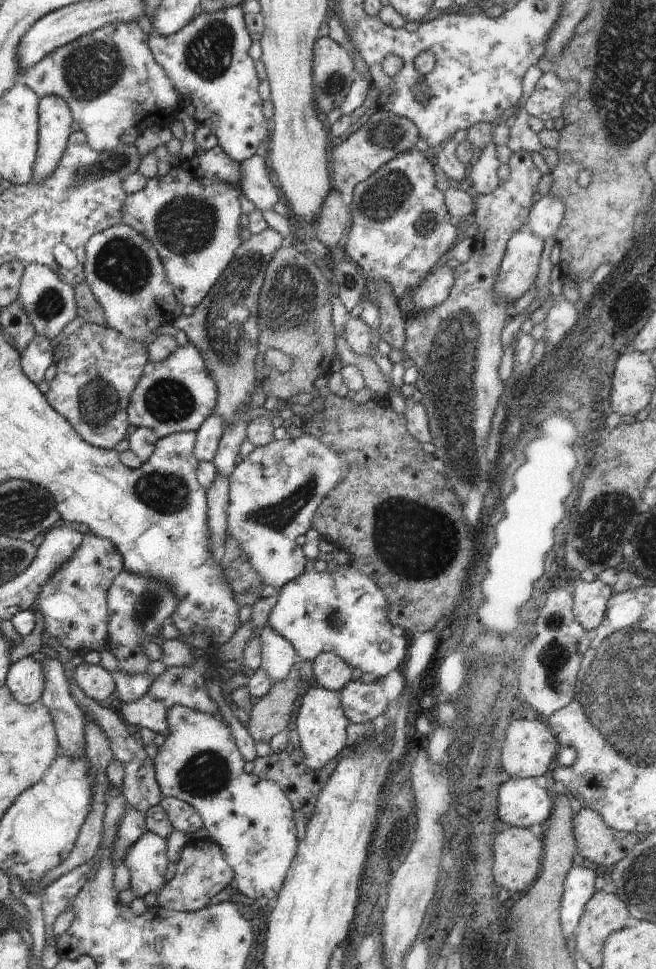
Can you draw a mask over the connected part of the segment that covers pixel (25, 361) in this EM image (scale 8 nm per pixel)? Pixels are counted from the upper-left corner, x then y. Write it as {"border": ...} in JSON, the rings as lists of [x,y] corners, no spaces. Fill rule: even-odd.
{"border":[[[36,334],[21,352],[20,366],[24,374],[37,386],[44,380],[44,373],[53,362],[54,351],[51,340]]]}

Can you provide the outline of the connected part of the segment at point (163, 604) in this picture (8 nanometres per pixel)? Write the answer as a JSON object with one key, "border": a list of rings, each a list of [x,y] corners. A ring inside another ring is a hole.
{"border":[[[126,570],[120,571],[107,594],[110,652],[118,660],[119,671],[135,675],[146,674],[148,664],[152,661],[143,653],[141,644],[144,641],[160,640],[159,630],[173,613],[176,603],[175,594],[168,585]]]}

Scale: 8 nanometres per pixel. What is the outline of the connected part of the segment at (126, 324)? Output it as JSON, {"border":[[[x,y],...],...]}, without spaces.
{"border":[[[120,223],[105,231],[96,233],[85,244],[85,281],[104,309],[107,326],[123,334],[126,338],[142,343],[148,348],[157,337],[153,330],[174,320],[174,308],[178,304],[175,290],[168,282],[163,264],[156,249],[146,237],[138,234],[131,226]]]}

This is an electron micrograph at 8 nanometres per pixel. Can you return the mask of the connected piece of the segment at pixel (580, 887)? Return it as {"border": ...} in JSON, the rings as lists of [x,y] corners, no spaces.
{"border":[[[583,865],[574,866],[569,870],[563,883],[560,909],[561,929],[565,941],[576,931],[586,903],[596,892],[595,879],[601,873],[602,871],[589,869]]]}

